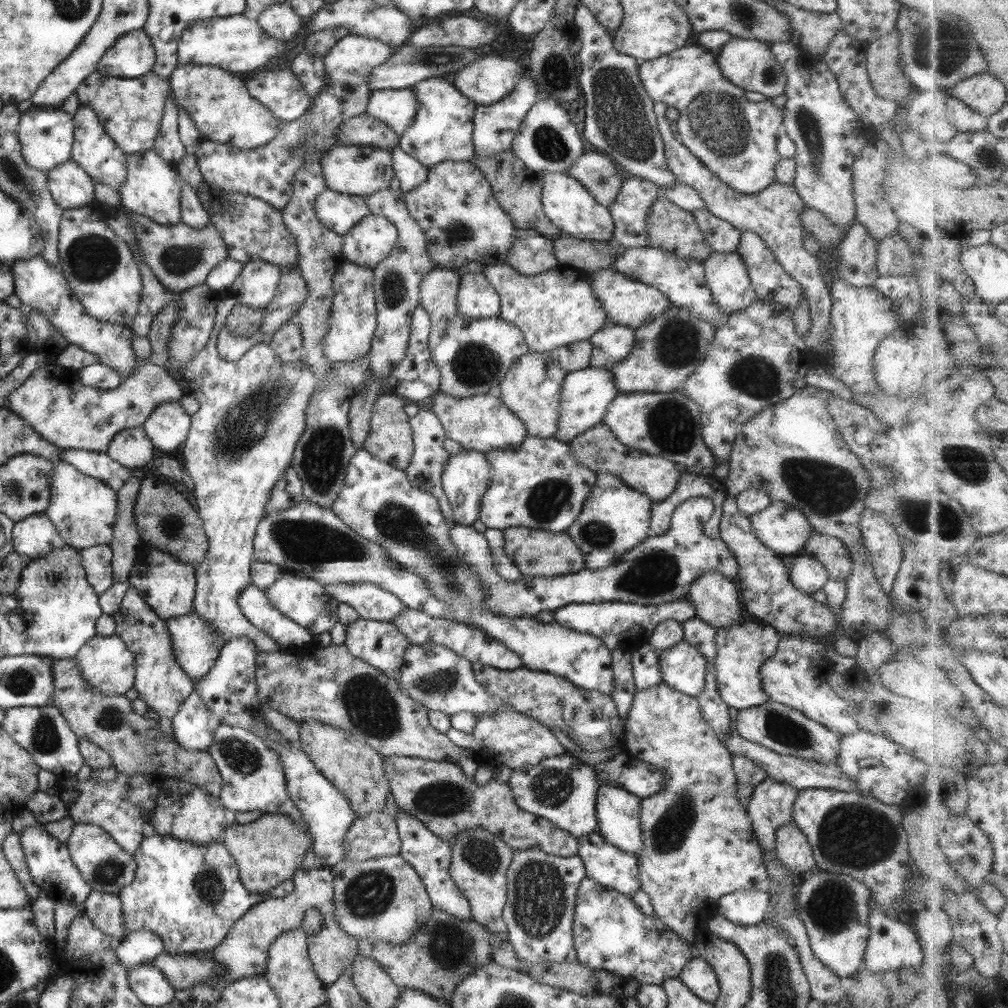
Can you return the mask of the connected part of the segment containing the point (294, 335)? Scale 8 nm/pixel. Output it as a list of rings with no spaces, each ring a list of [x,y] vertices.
[[[295,318],[288,320],[284,327],[281,327],[272,340],[268,342],[278,359],[282,363],[294,363],[300,361],[302,354],[303,337]]]

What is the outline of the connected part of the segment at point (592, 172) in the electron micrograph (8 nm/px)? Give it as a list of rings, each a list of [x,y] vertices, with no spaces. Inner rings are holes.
[[[589,151],[581,154],[576,162],[566,171],[574,177],[586,190],[602,205],[608,208],[616,198],[625,174],[620,170],[616,162],[602,152]]]

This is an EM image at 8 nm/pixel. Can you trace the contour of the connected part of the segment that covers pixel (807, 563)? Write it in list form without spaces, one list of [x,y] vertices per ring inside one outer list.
[[[804,554],[795,558],[790,578],[798,590],[812,595],[822,590],[829,575],[819,560],[816,560],[814,556]]]

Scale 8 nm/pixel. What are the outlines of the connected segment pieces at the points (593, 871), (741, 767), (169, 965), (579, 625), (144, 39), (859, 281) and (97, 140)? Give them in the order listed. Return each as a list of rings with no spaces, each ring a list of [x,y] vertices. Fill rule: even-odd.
[[[598,831],[580,836],[578,842],[577,855],[584,863],[586,877],[624,895],[633,896],[641,889],[636,855],[616,849]]]
[[[733,756],[731,763],[736,774],[736,797],[741,804],[746,805],[752,800],[756,786],[767,780],[768,775],[745,756]]]
[[[162,953],[152,964],[158,967],[175,990],[186,990],[200,983],[215,985],[221,974],[213,957],[198,959],[192,954]]]
[[[688,598],[656,606],[644,606],[632,602],[572,603],[561,606],[553,613],[553,621],[556,624],[575,630],[580,634],[591,634],[596,638],[600,638],[604,646],[611,651],[620,648],[629,652],[646,644],[660,621],[677,620],[683,623],[689,618],[696,617],[694,605]]]
[[[140,29],[121,36],[100,59],[96,71],[118,78],[140,78],[154,65],[155,48],[151,38]]]
[[[856,221],[852,224],[846,234],[844,234],[841,243],[838,245],[839,277],[847,280],[850,286],[854,286],[854,288],[875,288],[876,279],[879,278],[875,265],[877,243],[877,240],[862,223]]]
[[[81,106],[73,117],[75,120],[74,143],[71,160],[74,161],[95,182],[101,182],[119,190],[127,179],[127,155],[106,134],[104,127],[100,124],[96,113],[87,106]]]

